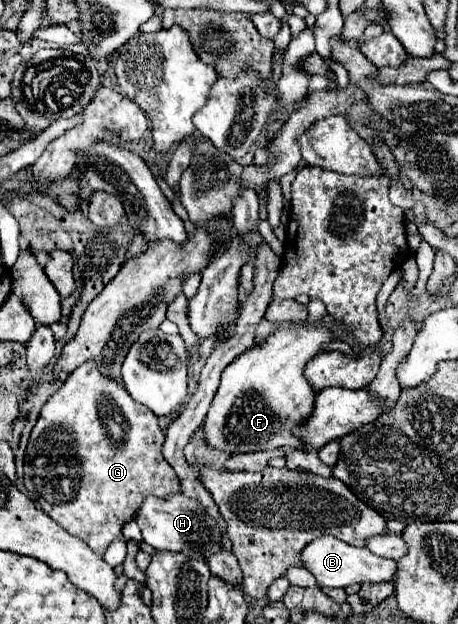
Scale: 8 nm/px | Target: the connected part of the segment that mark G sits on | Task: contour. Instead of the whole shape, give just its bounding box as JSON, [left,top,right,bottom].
[25,361,181,555]

